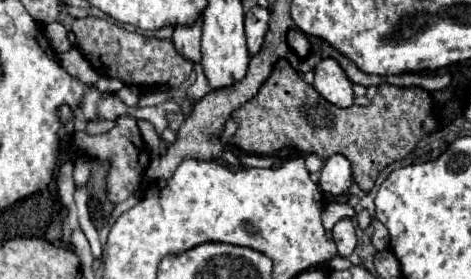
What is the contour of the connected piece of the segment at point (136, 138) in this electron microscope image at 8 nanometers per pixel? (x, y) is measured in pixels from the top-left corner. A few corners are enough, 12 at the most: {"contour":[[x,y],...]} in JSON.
{"contour":[[133,116],[105,134],[75,132],[85,156],[109,160],[107,198],[127,200],[151,162]]}

